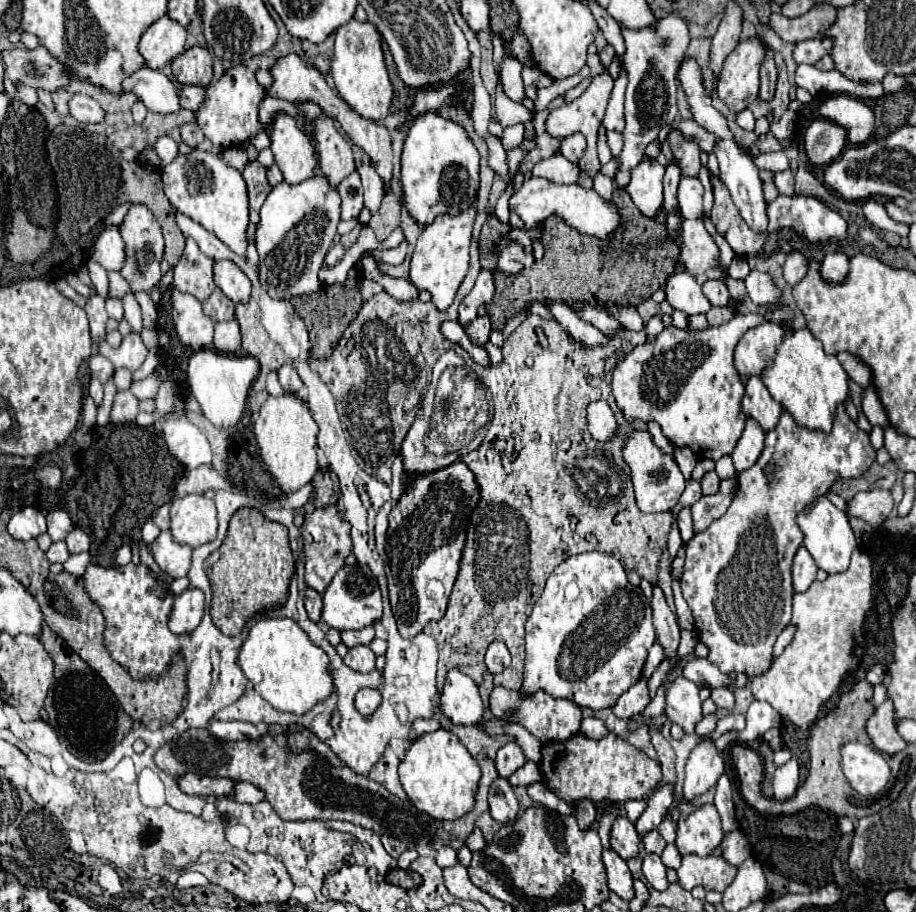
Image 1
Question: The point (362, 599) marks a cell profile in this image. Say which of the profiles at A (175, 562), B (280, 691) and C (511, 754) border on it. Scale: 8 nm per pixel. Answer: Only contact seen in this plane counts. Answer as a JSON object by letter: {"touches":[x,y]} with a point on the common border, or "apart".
{"A":"apart","B":"apart","C":"apart"}

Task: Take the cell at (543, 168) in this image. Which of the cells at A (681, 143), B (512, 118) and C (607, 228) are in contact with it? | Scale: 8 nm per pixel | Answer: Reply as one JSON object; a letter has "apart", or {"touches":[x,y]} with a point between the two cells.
{"A":"apart","B":"apart","C":{"touches":[553,181]}}

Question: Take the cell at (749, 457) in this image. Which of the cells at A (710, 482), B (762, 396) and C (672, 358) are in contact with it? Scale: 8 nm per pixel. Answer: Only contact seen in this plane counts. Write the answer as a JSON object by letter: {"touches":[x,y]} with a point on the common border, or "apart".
{"A":"apart","B":{"touches":[757,422]},"C":{"touches":[739,437]}}

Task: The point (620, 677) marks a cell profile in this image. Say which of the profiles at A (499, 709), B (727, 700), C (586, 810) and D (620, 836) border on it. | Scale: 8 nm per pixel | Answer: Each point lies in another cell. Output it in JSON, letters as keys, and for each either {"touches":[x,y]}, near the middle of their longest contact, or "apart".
{"A":{"touches":[552,696]},"B":"apart","C":"apart","D":"apart"}

